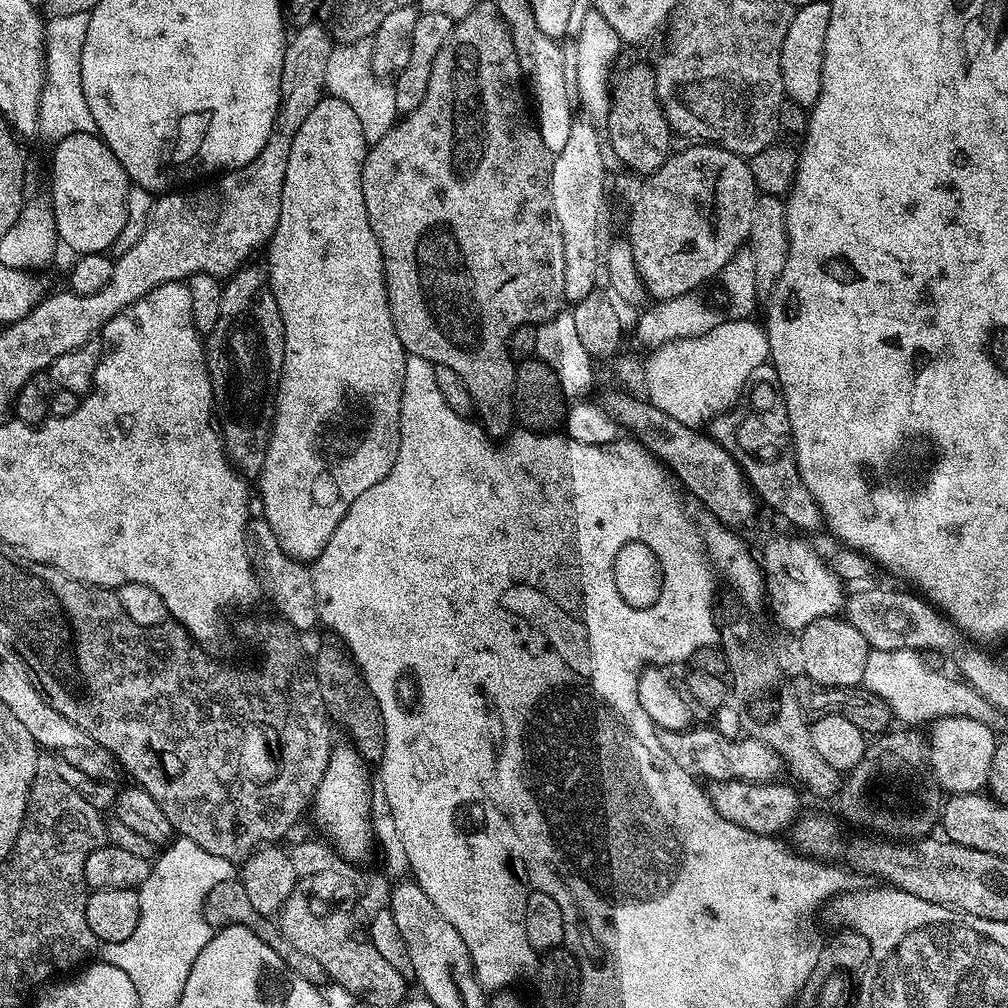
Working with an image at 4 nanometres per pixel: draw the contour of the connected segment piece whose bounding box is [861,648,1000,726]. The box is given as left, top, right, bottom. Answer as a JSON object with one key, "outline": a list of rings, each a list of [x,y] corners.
{"outline":[[[907,648],[906,650],[888,650],[878,651],[871,649],[868,661],[865,665],[865,671],[861,687],[880,697],[891,710],[893,717],[899,722],[902,721],[906,726],[916,726],[912,724],[930,724],[933,720],[940,720],[943,717],[962,717],[971,718],[974,722],[980,722],[982,725],[991,725],[992,720],[999,718],[999,709],[986,702],[977,691],[967,681],[952,679],[944,674],[928,669],[927,664],[922,660],[923,656],[915,649]]]}

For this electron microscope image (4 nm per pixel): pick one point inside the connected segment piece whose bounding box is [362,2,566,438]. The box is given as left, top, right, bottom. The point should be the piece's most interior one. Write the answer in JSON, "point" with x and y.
{"point":[458,194]}

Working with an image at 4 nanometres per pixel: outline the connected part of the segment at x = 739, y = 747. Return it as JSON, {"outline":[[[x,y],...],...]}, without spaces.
{"outline":[[[691,727],[684,732],[676,730],[659,729],[656,733],[658,743],[682,770],[691,776],[703,778],[708,782],[727,782],[730,780],[751,780],[753,782],[768,782],[773,779],[776,771],[781,771],[780,757],[773,749],[763,745],[762,742],[749,738],[732,739],[724,737],[715,727]]]}

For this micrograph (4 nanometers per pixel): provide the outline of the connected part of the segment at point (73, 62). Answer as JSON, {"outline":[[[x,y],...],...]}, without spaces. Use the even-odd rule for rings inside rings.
{"outline":[[[91,13],[70,14],[51,17],[45,23],[45,81],[39,100],[39,122],[37,129],[51,142],[62,140],[76,132],[95,133],[96,123],[85,102],[81,86],[81,56],[89,30]]]}

